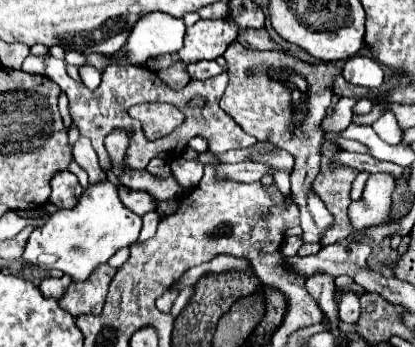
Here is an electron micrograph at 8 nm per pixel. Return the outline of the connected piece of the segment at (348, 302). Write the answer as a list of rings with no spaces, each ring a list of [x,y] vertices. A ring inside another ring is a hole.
[[[340,292],[338,294],[338,308],[340,308],[340,320],[342,322],[358,322],[360,316],[360,304],[358,304],[358,296],[352,292]]]

